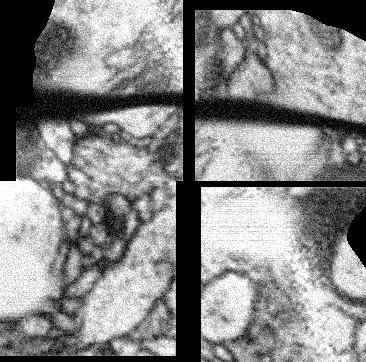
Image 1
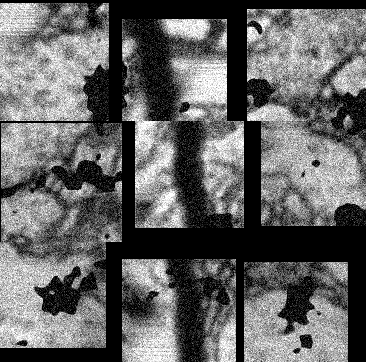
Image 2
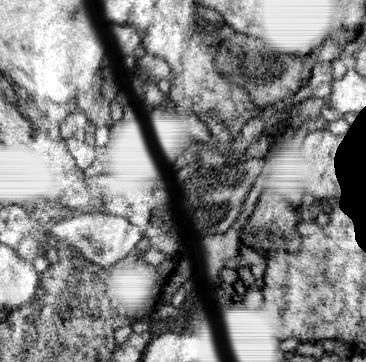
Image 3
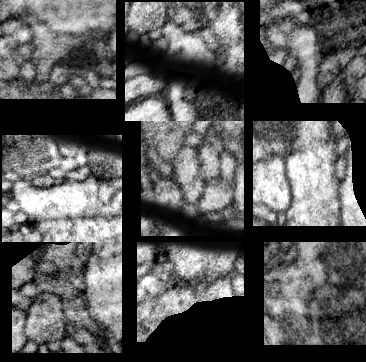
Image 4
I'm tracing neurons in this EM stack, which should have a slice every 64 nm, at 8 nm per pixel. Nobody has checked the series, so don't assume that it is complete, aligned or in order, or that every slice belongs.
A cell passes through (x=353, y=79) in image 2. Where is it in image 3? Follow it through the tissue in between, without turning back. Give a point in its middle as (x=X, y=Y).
(x=1, y=276)

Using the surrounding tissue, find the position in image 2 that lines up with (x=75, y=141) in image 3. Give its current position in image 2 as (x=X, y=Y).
(x=295, y=215)

